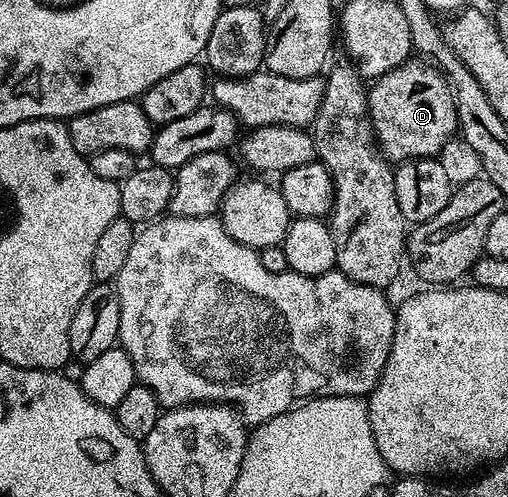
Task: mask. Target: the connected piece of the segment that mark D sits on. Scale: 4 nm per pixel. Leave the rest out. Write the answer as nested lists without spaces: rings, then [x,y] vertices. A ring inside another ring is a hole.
[[[419,59],[409,60],[401,67],[389,71],[384,77],[378,78],[369,89],[369,108],[378,140],[381,142],[381,152],[392,163],[434,158],[446,147],[447,140],[456,136],[459,127],[455,96],[447,85],[447,78],[434,64],[424,63]]]

